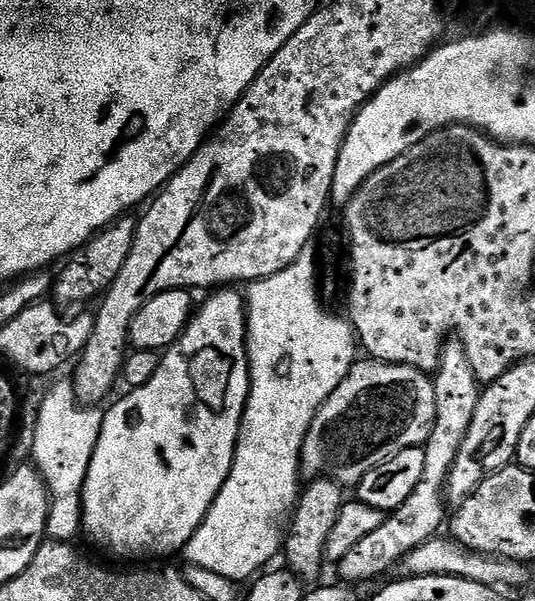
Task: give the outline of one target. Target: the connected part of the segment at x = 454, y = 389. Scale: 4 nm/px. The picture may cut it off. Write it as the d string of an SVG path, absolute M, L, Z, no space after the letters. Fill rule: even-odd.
M458 340L445 342L444 351L440 354L440 364L434 371L436 419L434 432L430 432L423 444L426 465L422 467L422 480L418 480L414 492L406 496L399 510L391 511L375 532L370 532L370 536L365 536L348 555L342 556L338 570L345 583L357 584L356 582L368 582L371 578L382 577L414 548L426 544L441 533L440 525L443 522L445 525L446 522L444 506L446 507L450 468L454 466L454 456L458 456L458 448L462 448L462 440L466 440L466 432L470 432L470 420L474 420L481 393L482 386L470 368L466 348Z

